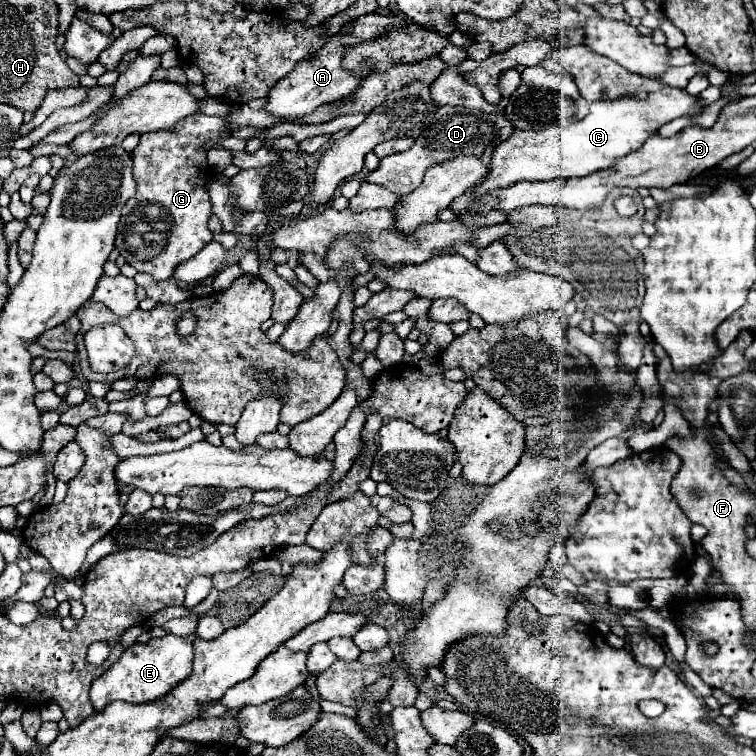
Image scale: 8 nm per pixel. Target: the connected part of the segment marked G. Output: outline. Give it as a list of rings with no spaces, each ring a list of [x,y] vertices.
[[[193,114],[183,118],[169,130],[157,130],[153,134],[141,134],[139,146],[133,150],[133,176],[137,180],[137,194],[125,204],[115,246],[119,254],[137,268],[139,272],[151,274],[155,280],[167,280],[173,274],[173,266],[193,258],[201,252],[211,240],[213,234],[207,228],[207,220],[211,216],[211,202],[207,192],[207,182],[213,180],[215,172],[207,164],[207,142],[219,142],[229,136],[227,120],[219,116]]]

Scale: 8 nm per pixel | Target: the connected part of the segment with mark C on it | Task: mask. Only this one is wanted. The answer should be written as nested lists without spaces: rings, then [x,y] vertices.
[[[665,86],[665,88],[657,90],[657,92],[649,92],[645,102],[637,100],[635,96],[621,96],[617,100],[601,100],[601,102],[591,104],[589,114],[583,120],[574,122],[574,116],[572,116],[573,119],[565,118],[565,120],[561,120],[557,124],[551,124],[551,126],[545,126],[541,130],[521,130],[521,132],[515,130],[509,140],[505,140],[503,144],[499,144],[493,150],[491,174],[485,178],[485,182],[481,182],[473,192],[469,190],[465,196],[459,196],[449,208],[457,216],[463,210],[473,210],[477,214],[487,214],[497,204],[497,200],[493,196],[487,196],[487,192],[491,192],[495,188],[505,188],[505,186],[511,186],[513,182],[519,182],[519,180],[537,182],[537,180],[555,180],[555,178],[579,178],[579,176],[593,174],[597,170],[605,170],[617,158],[637,150],[647,140],[647,134],[655,132],[659,126],[663,126],[663,124],[667,124],[667,122],[671,122],[675,118],[697,116],[697,114],[701,114],[701,108],[697,106],[697,96],[691,96],[683,88]]]

